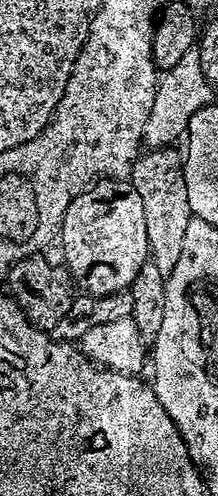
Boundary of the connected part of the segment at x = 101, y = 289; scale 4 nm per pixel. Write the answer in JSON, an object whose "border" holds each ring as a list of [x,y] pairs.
{"border":[[[102,178],[80,191],[66,208],[58,242],[64,245],[63,265],[83,293],[119,294],[127,291],[134,276],[138,276],[138,268],[149,261],[146,216],[142,212],[142,199],[131,181]]]}

